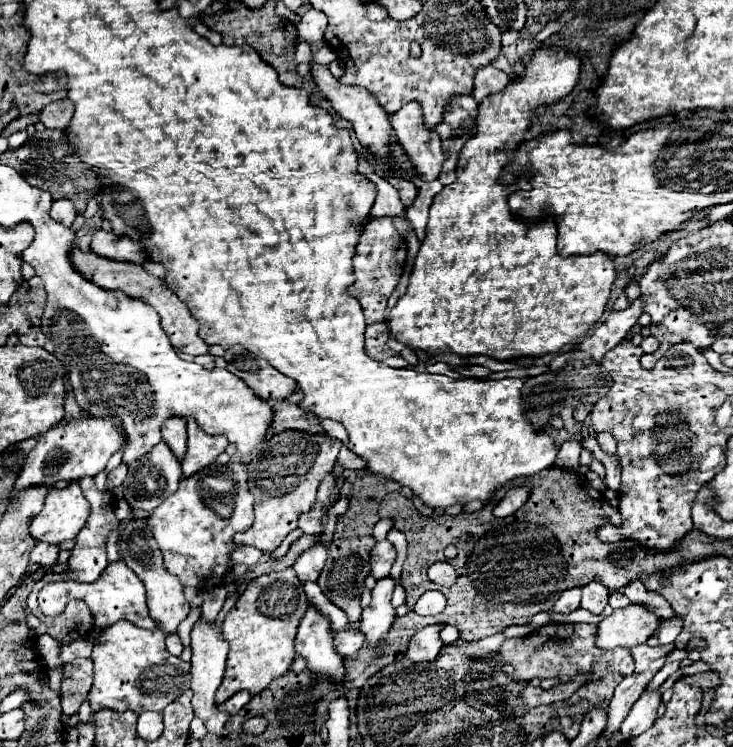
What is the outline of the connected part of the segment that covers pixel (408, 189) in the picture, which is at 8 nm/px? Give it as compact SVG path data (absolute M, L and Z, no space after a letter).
M388 179L388 181L398 189L398 193L400 193L400 201L404 203L404 207L412 205L412 201L416 199L418 189L416 189L410 181L406 181L406 179Z

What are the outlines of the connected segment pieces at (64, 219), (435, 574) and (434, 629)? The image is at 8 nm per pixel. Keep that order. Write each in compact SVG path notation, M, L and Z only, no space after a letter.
M56 199L52 203L50 215L52 215L52 219L56 219L58 223L62 223L62 225L68 227L68 225L72 225L72 221L76 217L76 209L74 209L72 201L68 201L68 199Z
M438 561L438 563L430 565L428 579L434 581L434 583L438 583L438 585L450 587L456 581L456 571L454 571L454 567L448 561Z
M428 625L424 627L422 631L418 631L410 643L408 643L408 651L406 651L406 657L412 661L412 663L420 663L420 661L434 661L438 657L438 651L442 647L442 641L440 641L440 625Z

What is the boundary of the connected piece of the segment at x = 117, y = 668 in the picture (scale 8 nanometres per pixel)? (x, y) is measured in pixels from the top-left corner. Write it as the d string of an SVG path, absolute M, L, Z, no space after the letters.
M118 621L100 633L100 643L94 645L92 661L94 683L88 693L92 711L162 711L176 695L190 689L190 663L168 653L162 629L140 629L134 623Z

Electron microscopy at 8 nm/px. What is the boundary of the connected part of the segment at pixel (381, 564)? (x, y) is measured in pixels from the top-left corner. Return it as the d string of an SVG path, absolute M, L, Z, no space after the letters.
M384 539L372 547L372 577L384 579L390 573L390 567L396 559L396 549Z

